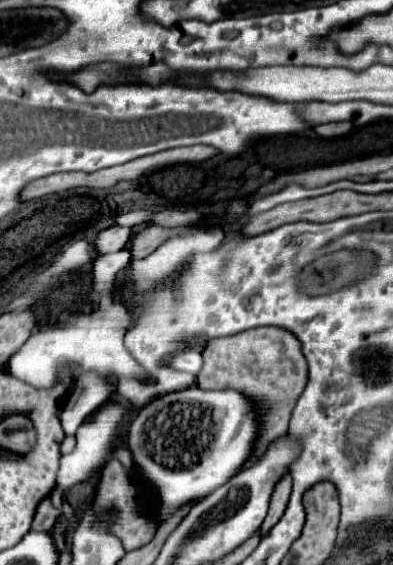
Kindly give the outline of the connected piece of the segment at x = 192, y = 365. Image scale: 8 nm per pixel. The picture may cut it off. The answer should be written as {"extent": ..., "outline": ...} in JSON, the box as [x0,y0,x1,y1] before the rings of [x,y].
{"extent":[169,350,201,376],"outline":[[[183,350],[183,352],[177,352],[171,360],[169,360],[169,368],[173,370],[179,370],[179,372],[189,372],[193,376],[199,374],[201,370],[201,352],[197,350]]]}

